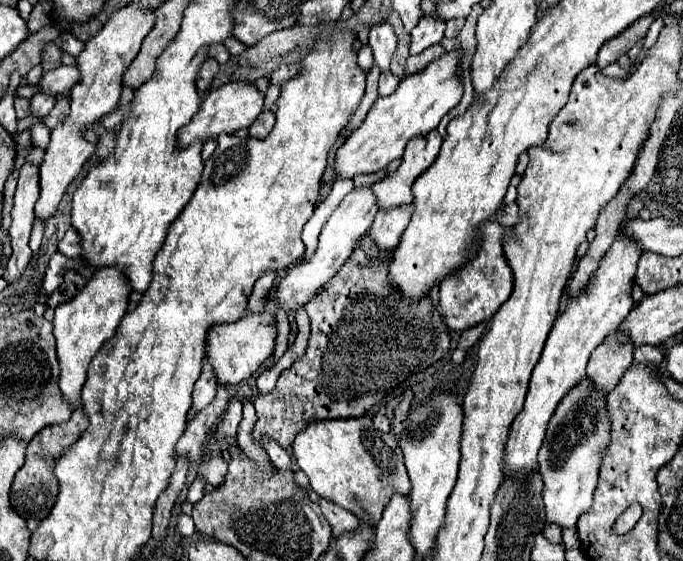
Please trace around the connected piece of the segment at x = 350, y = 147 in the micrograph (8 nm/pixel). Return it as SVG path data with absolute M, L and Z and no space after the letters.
M445 53L443 57L431 61L431 65L427 65L423 71L403 77L393 95L379 97L367 113L363 125L357 127L335 151L329 181L333 183L335 177L353 179L359 173L375 173L385 169L393 159L403 157L403 149L409 139L421 135L425 137L429 131L437 129L439 121L461 101L463 87L459 81L459 69L461 53Z

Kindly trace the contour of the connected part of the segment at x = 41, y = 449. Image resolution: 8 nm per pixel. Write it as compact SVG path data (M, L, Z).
M73 411L71 419L67 423L61 425L51 425L43 431L39 431L27 445L27 453L25 453L25 465L17 471L15 479L13 479L13 487L11 487L11 507L15 513L19 513L25 519L45 519L51 511L51 507L55 505L57 499L57 479L53 475L53 467L57 463L57 459L63 455L63 451L67 451L71 445L75 445L75 441L79 439L81 431L87 427L87 417L83 415L83 411Z

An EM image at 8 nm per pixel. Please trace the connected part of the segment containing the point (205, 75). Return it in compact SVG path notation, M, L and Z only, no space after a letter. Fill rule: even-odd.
M205 59L203 65L201 65L201 69L199 69L199 73L197 73L197 83L195 83L197 89L199 91L207 91L209 83L217 75L217 71L219 71L219 63L215 59Z

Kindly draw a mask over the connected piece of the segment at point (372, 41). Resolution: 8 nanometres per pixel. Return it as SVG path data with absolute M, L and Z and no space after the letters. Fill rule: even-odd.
M375 25L369 31L369 47L373 49L375 65L381 71L387 71L389 69L391 55L395 51L395 45L397 45L397 37L395 37L391 25Z

